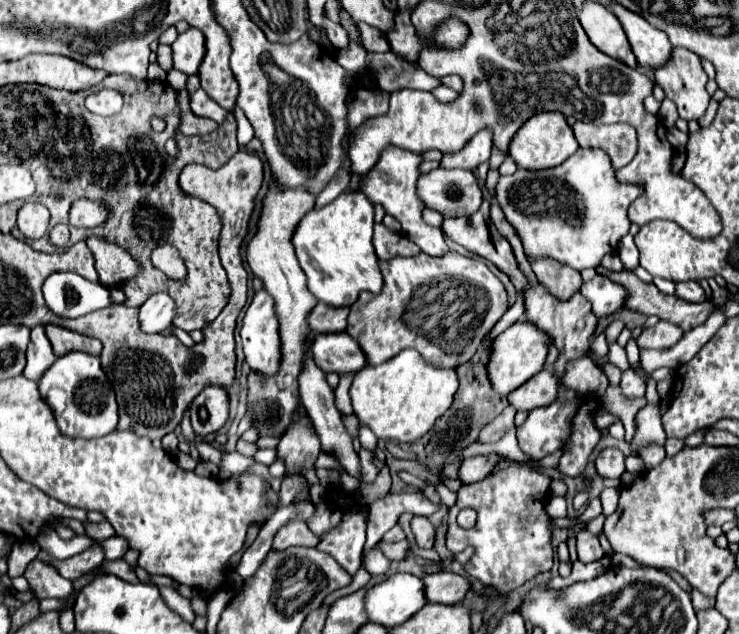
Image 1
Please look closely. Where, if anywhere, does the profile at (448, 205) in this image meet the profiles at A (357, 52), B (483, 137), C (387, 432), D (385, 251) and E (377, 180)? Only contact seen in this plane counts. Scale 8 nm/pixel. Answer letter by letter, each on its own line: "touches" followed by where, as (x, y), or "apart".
A: apart
B: touches (457, 167)
C: apart
D: apart
E: touches (418, 192)

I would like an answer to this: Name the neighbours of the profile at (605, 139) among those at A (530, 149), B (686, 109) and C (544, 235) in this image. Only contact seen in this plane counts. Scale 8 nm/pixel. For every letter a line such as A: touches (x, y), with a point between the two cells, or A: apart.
A: touches (576, 138)
B: apart
C: touches (605, 154)

